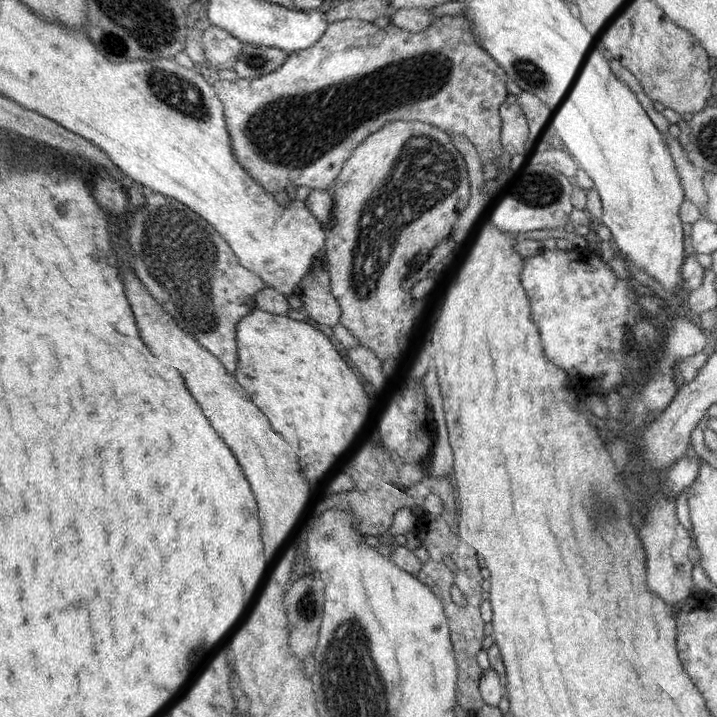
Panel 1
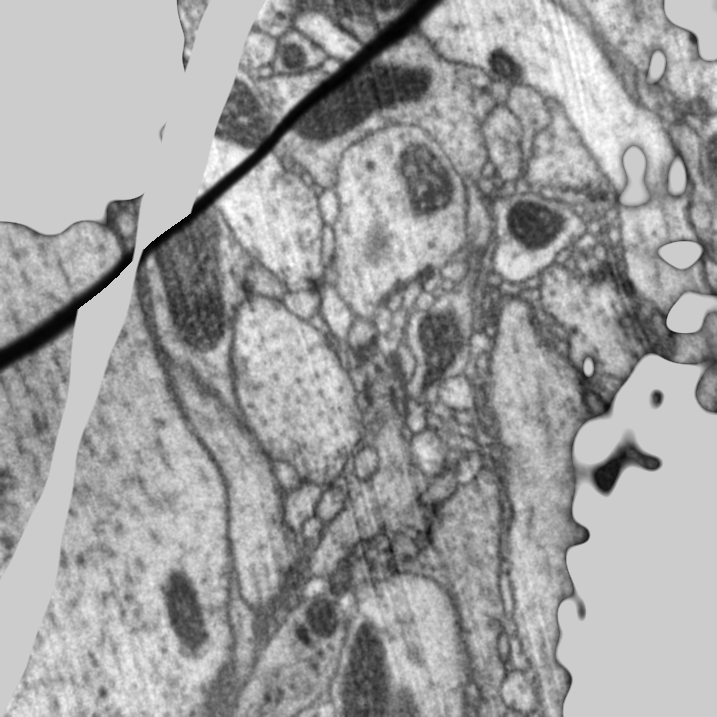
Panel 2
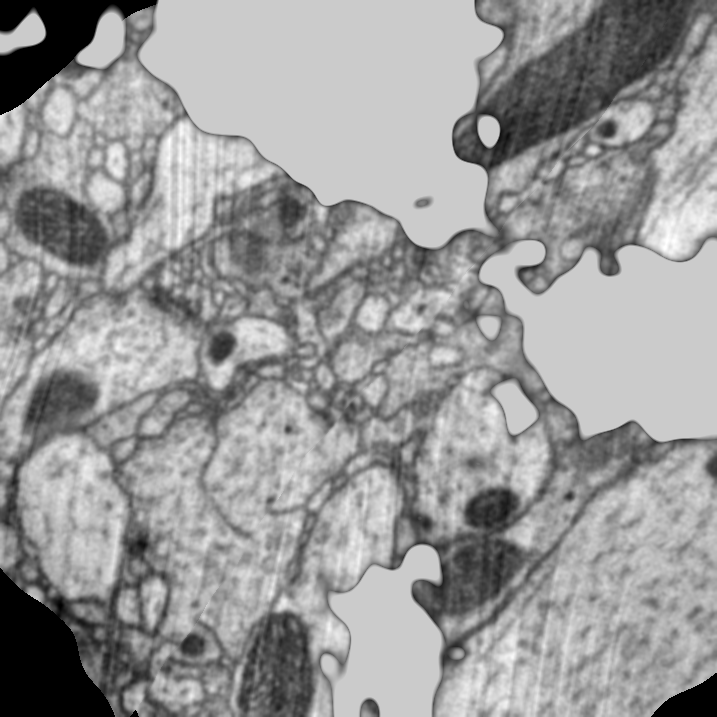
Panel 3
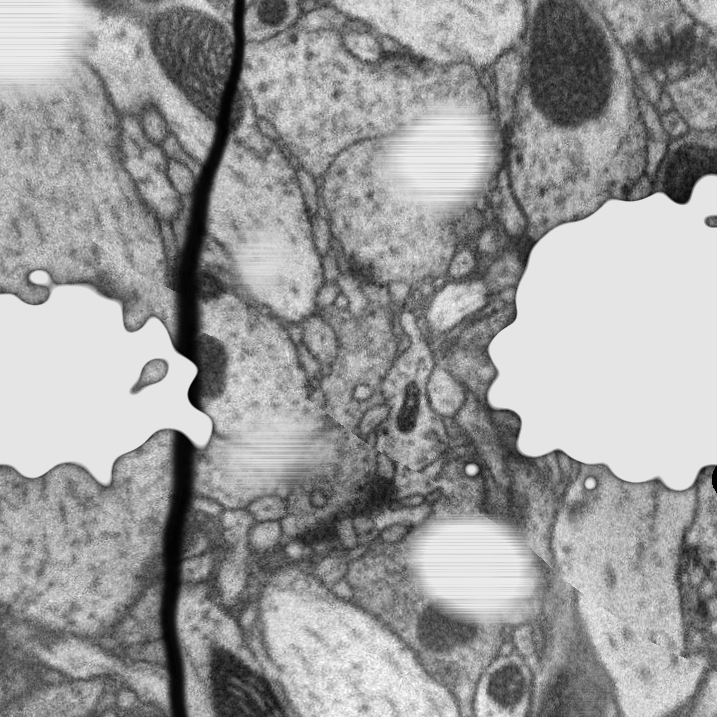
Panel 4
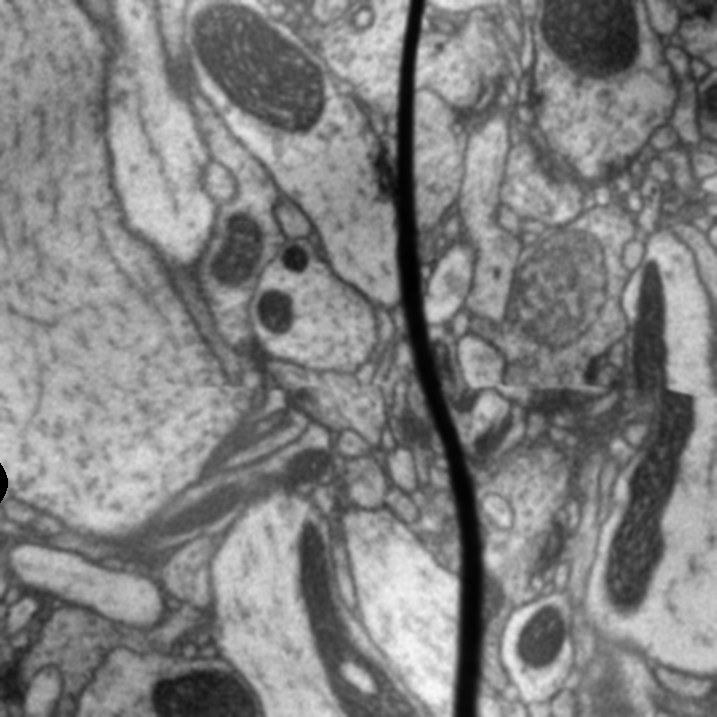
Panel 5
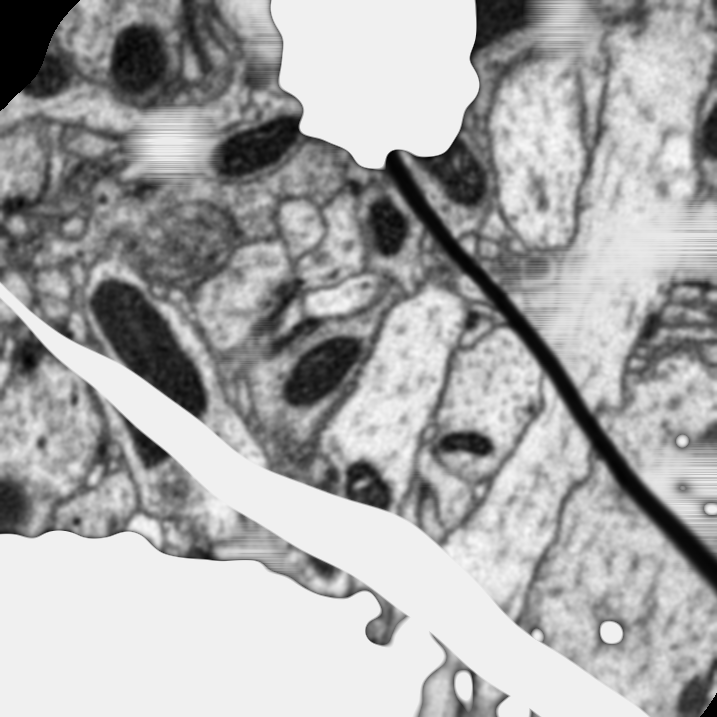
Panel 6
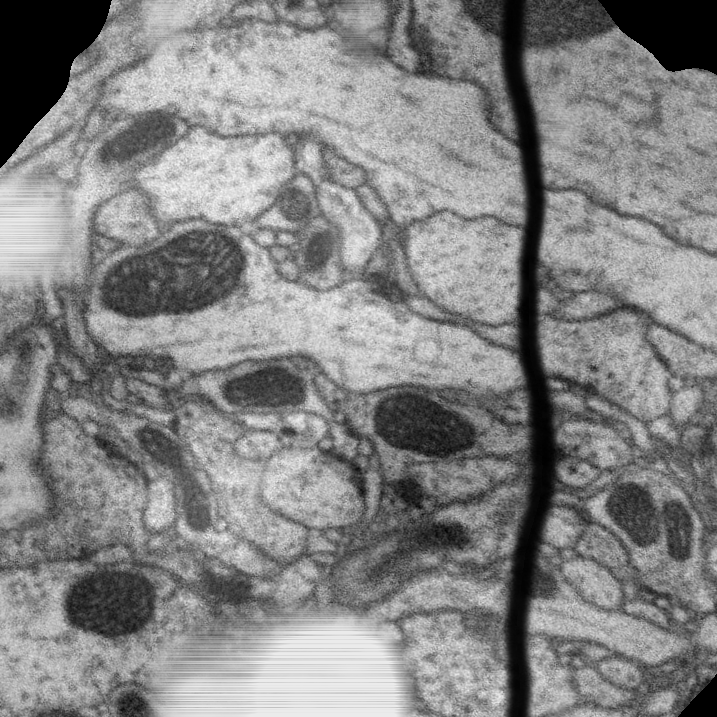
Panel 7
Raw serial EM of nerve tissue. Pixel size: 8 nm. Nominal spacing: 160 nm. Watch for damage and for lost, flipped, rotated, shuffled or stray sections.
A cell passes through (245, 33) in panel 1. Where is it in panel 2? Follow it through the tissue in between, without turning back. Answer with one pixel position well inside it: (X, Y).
(338, 44)

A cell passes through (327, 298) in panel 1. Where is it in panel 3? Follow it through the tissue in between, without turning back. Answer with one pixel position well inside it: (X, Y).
(400, 427)

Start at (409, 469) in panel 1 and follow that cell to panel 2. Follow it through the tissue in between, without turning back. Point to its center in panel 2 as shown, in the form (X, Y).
(398, 484)

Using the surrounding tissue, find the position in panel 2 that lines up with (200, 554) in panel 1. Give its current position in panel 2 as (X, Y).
(190, 544)

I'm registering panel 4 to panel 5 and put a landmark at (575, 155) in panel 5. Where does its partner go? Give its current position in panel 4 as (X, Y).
(552, 214)

